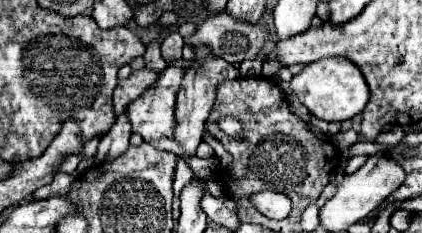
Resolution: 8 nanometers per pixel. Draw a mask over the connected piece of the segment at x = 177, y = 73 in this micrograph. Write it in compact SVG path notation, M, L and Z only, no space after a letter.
M167 67L165 71L161 71L157 85L147 89L147 93L143 93L143 97L135 99L127 107L127 117L129 117L133 133L139 133L145 143L151 143L157 149L167 149L173 153L179 153L179 145L175 145L175 141L171 141L171 129L175 125L175 117L173 117L175 95L183 81L183 73L185 73L185 69L181 69L181 67Z

